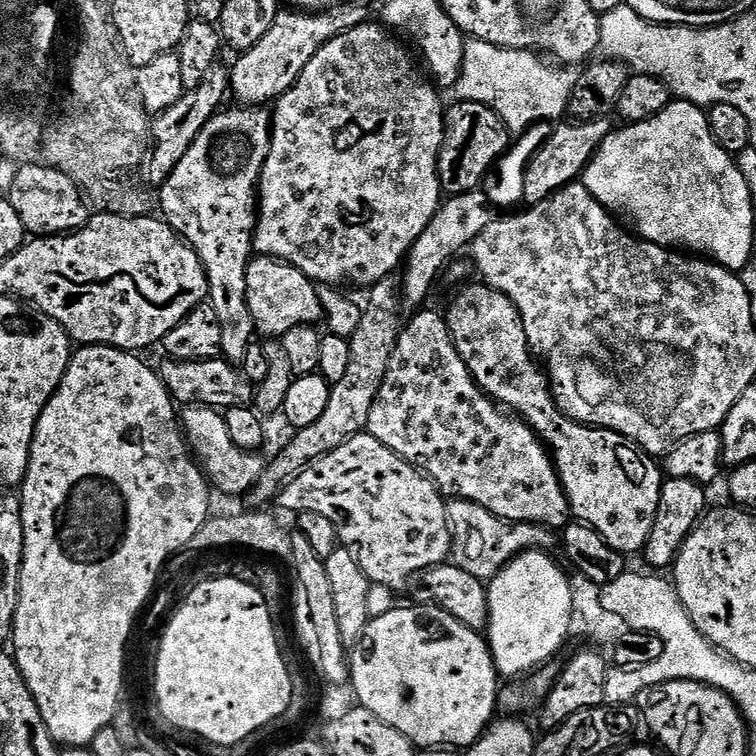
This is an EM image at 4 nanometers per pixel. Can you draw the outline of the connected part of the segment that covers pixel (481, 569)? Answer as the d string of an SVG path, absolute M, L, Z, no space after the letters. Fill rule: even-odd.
M449 499L447 505L448 529L452 531L453 542L451 559L466 574L474 574L474 578L491 582L515 556L551 549L553 533L539 524L514 524L469 500Z

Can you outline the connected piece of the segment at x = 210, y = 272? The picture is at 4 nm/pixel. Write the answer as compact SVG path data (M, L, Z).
M235 106L227 112L221 110L202 126L198 138L186 150L182 162L174 166L170 178L159 185L160 208L163 219L175 230L185 242L198 254L208 279L208 299L218 322L222 326L221 353L229 361L243 361L250 344L253 343L256 324L250 314L248 305L248 287L246 270L249 260L254 256L254 233L258 215L258 189L262 166L270 154L272 137L272 117L260 106Z

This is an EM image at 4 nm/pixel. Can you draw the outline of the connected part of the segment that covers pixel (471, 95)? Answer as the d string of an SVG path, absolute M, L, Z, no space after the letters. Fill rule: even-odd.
M469 39L464 46L462 70L454 92L460 100L485 104L500 115L510 133L517 134L526 131L539 120L556 122L565 115L566 98L572 93L574 79L573 73L568 72L571 71L553 66L535 52Z

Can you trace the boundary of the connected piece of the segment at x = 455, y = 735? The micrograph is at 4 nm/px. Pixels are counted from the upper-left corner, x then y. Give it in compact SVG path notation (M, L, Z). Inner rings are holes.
M420 606L412 608L392 608L389 612L373 615L368 621L362 638L350 652L350 688L356 691L359 707L370 710L370 714L378 714L386 726L394 726L413 746L423 750L425 748L450 748L453 750L467 750L489 731L494 717L498 712L498 701L502 687L501 677L496 671L496 663L492 660L492 650L488 647L487 639L481 633L462 626L462 622L455 620L450 614L439 610L425 610Z

